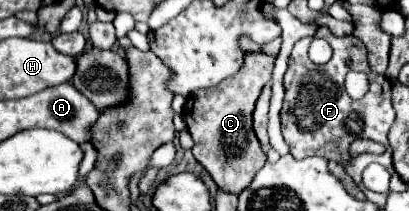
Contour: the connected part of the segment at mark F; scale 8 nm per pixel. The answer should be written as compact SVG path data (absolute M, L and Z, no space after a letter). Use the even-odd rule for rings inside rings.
M321 26L317 30L317 38L325 38L333 48L333 58L325 66L317 66L309 60L309 44L311 38L301 38L289 56L289 68L285 72L285 100L281 108L281 126L283 126L283 138L291 148L293 158L309 158L309 156L323 156L327 160L335 160L339 164L345 164L347 174L353 178L353 182L361 188L361 172L367 164L379 162L389 172L393 172L391 162L391 150L387 144L387 132L393 124L393 108L391 108L391 82L385 76L377 76L369 70L367 64L367 50L365 44L355 36L337 38L329 32L329 28ZM347 58L351 58L351 64L347 66ZM351 70L365 72L369 76L369 92L361 100L353 100L345 90L345 76ZM355 138L369 138L373 142L381 142L387 146L387 152L381 156L363 154L351 160L349 164L349 144Z

